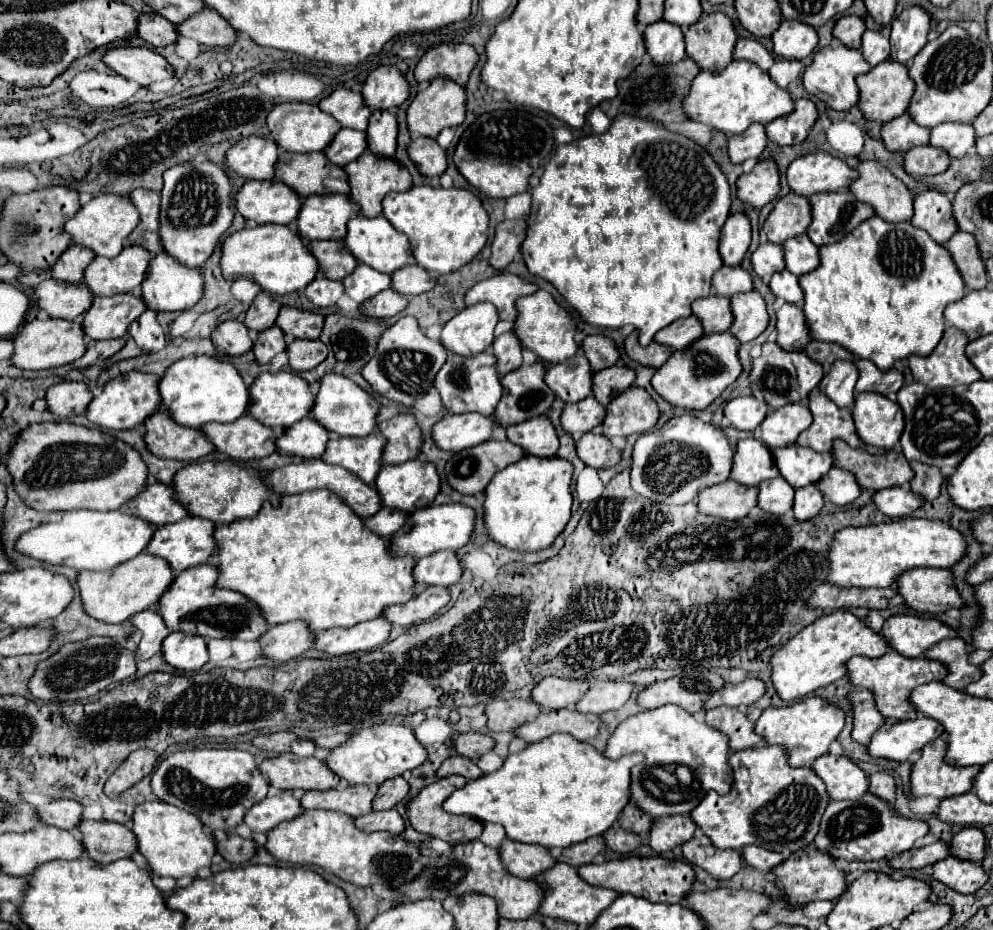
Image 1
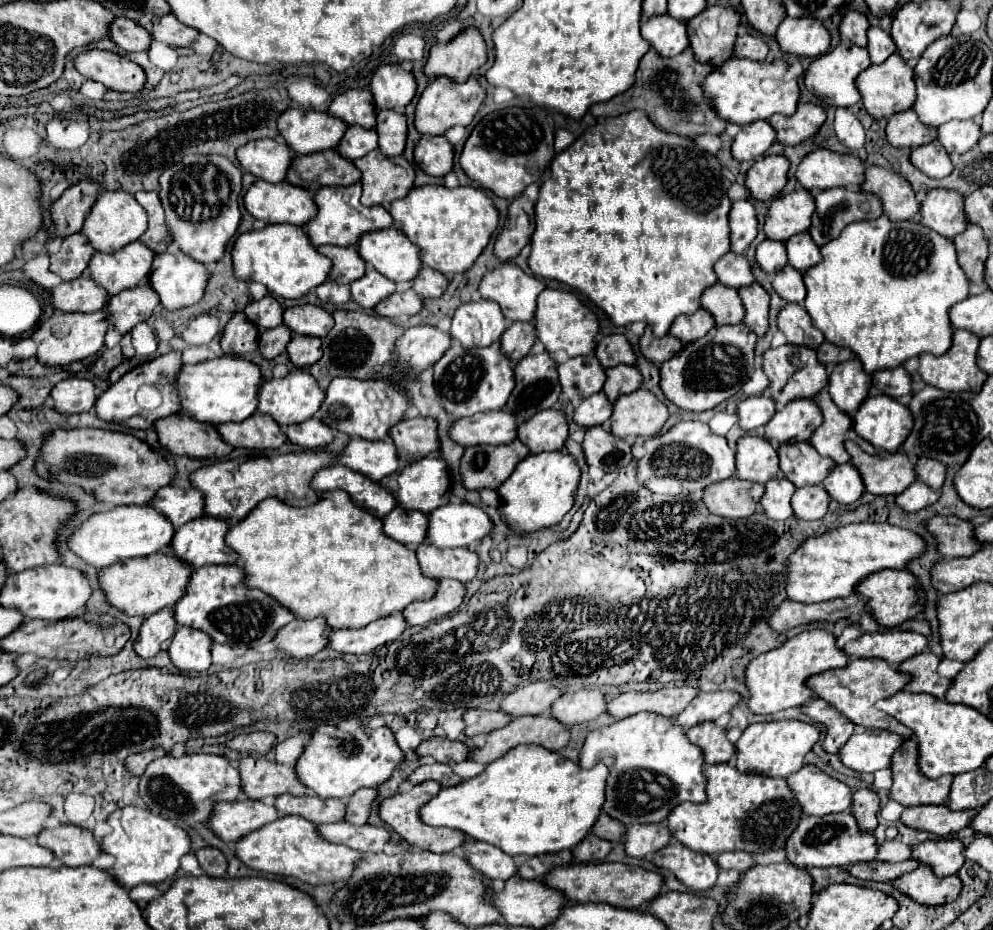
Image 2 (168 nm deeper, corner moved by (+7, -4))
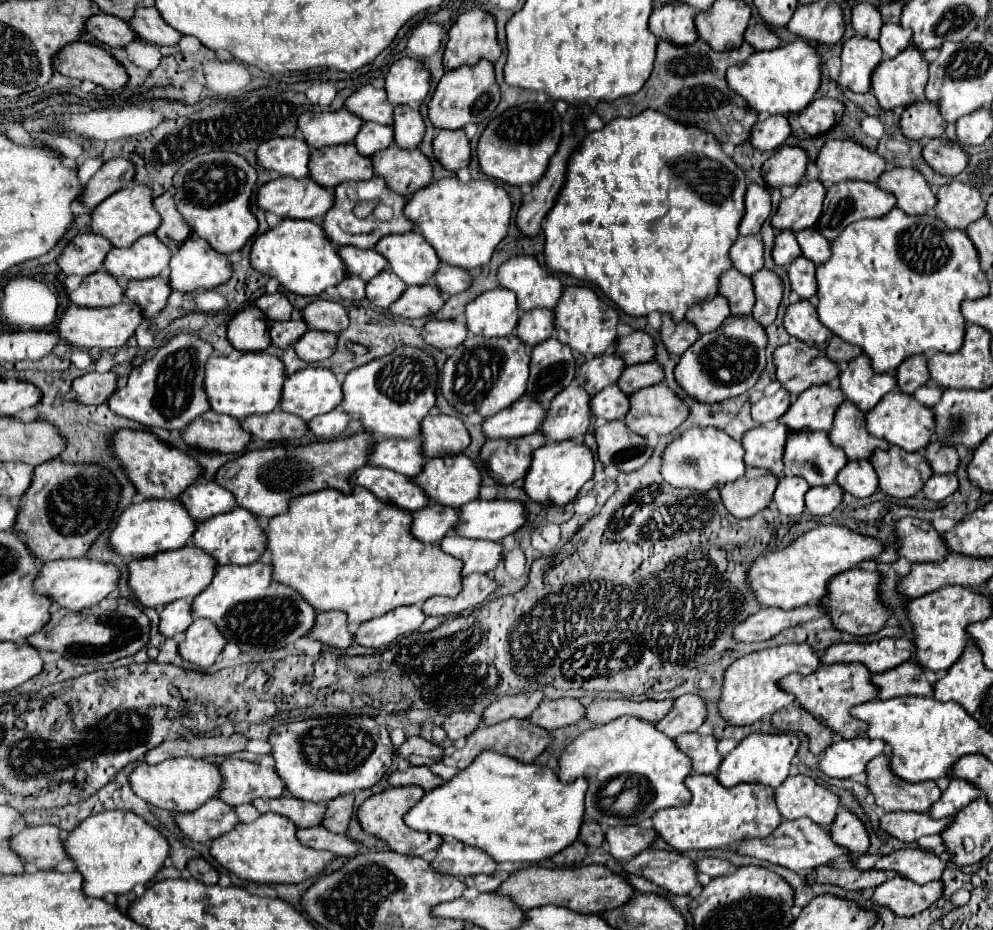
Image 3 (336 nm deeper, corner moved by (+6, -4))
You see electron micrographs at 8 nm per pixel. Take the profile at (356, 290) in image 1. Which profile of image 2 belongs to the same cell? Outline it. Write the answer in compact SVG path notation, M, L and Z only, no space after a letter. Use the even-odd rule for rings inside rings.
M367 268L367 272L349 284L351 300L361 308L373 308L379 300L387 298L395 292L395 282L381 276L375 268Z

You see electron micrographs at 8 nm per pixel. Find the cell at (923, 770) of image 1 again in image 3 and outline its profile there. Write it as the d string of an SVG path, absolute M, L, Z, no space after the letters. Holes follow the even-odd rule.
M884 754L876 756L866 764L866 786L876 800L876 806L886 812L928 812L928 808L940 798L940 788L936 782L918 782L910 784L898 780L890 772L890 762Z

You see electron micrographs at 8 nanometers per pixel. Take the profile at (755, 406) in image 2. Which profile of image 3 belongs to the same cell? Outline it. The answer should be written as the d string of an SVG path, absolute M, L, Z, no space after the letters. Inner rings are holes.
M780 388L776 394L762 396L760 400L756 400L752 404L752 418L758 424L768 424L768 422L774 422L780 416L784 416L788 408L790 408L790 394L788 394L788 390Z

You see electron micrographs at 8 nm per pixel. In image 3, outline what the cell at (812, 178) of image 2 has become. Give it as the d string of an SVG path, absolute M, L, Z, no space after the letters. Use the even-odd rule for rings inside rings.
M828 140L816 164L820 168L820 182L826 188L844 180L876 182L886 170L882 156L854 140Z

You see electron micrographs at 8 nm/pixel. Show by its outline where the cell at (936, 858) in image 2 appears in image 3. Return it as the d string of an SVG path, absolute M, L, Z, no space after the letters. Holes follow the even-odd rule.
M906 848L906 850L890 852L888 856L882 856L874 864L874 870L892 870L902 878L912 880L914 884L926 884L932 880L940 880L944 866L946 862L932 852Z

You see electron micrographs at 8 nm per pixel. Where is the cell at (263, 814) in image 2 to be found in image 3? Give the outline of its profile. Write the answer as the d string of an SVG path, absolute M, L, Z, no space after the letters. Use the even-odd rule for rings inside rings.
M210 798L194 812L178 812L174 816L176 826L184 836L204 844L210 844L216 836L230 832L230 828L234 828L240 822L234 808L216 798Z

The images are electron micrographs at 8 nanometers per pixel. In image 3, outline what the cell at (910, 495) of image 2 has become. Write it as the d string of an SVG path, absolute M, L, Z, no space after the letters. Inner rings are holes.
M934 474L926 484L924 484L924 494L930 500L944 500L952 496L958 490L958 476L952 474Z

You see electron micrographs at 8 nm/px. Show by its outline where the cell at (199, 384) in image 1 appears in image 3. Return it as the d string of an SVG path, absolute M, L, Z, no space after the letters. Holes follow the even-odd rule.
M246 352L238 360L230 360L228 356L210 358L206 364L204 388L214 412L244 420L252 414L272 412L282 398L284 380L286 370L284 362L278 356L266 352Z

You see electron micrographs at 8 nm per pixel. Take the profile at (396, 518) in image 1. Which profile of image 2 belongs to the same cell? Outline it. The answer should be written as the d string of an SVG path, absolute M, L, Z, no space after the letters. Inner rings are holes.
M395 508L383 518L383 532L401 544L419 546L425 540L425 524L427 514Z

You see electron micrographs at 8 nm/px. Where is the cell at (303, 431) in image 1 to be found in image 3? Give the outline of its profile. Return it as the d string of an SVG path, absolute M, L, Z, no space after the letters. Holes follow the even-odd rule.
M336 408L334 412L316 416L314 420L310 420L308 426L314 436L322 436L324 440L328 440L328 438L336 438L348 426L348 422L350 416L342 408Z

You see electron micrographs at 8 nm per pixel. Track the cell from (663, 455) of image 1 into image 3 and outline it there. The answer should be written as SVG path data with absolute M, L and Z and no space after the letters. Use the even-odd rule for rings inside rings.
M692 428L668 444L662 458L662 476L674 488L710 490L744 476L744 448L718 428Z

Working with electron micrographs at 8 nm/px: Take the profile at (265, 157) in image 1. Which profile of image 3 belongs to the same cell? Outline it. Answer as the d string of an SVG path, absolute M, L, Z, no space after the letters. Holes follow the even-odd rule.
M272 138L258 146L258 162L266 170L274 170L280 176L306 178L310 146L302 138Z

